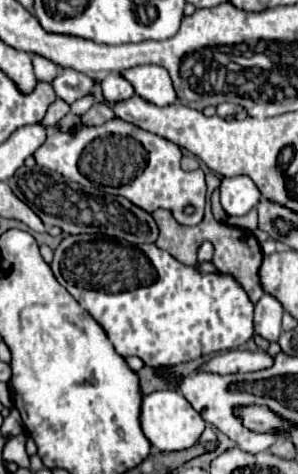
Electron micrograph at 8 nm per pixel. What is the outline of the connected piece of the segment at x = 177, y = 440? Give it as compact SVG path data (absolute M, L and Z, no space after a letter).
M154 391L150 395L144 395L142 399L142 431L148 437L148 441L160 449L160 451L182 451L198 443L200 435L206 429L206 423L202 415L184 399L180 391Z

